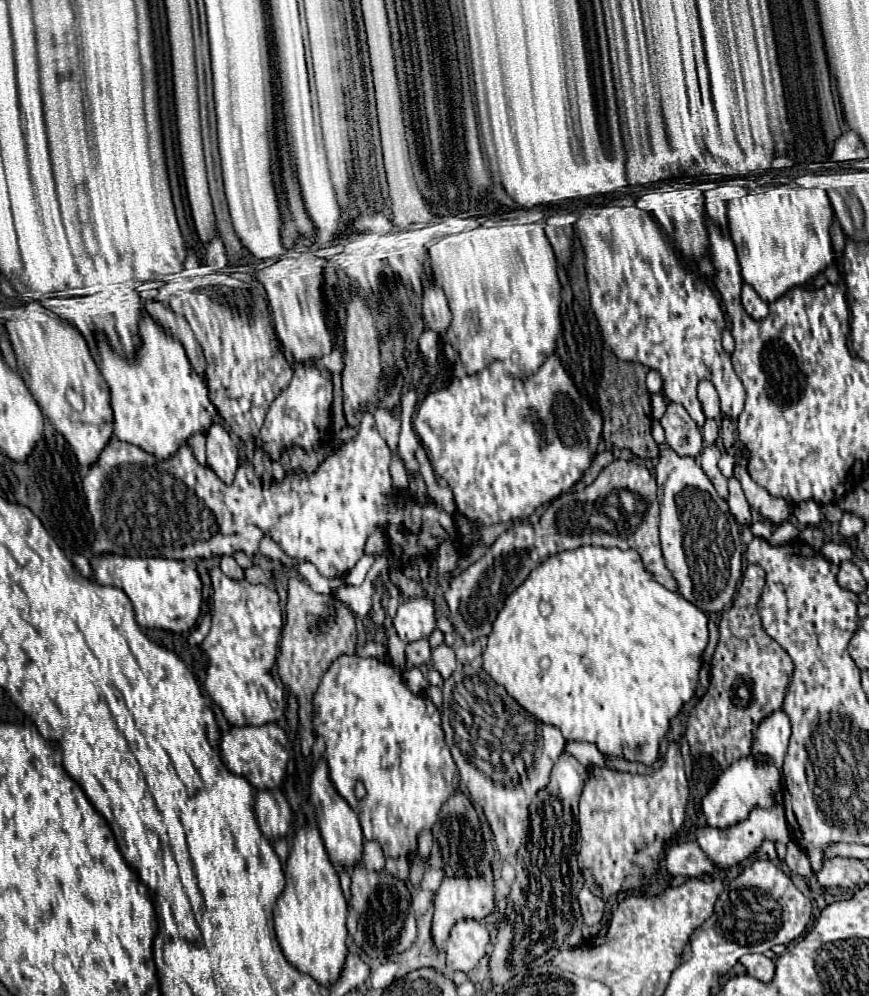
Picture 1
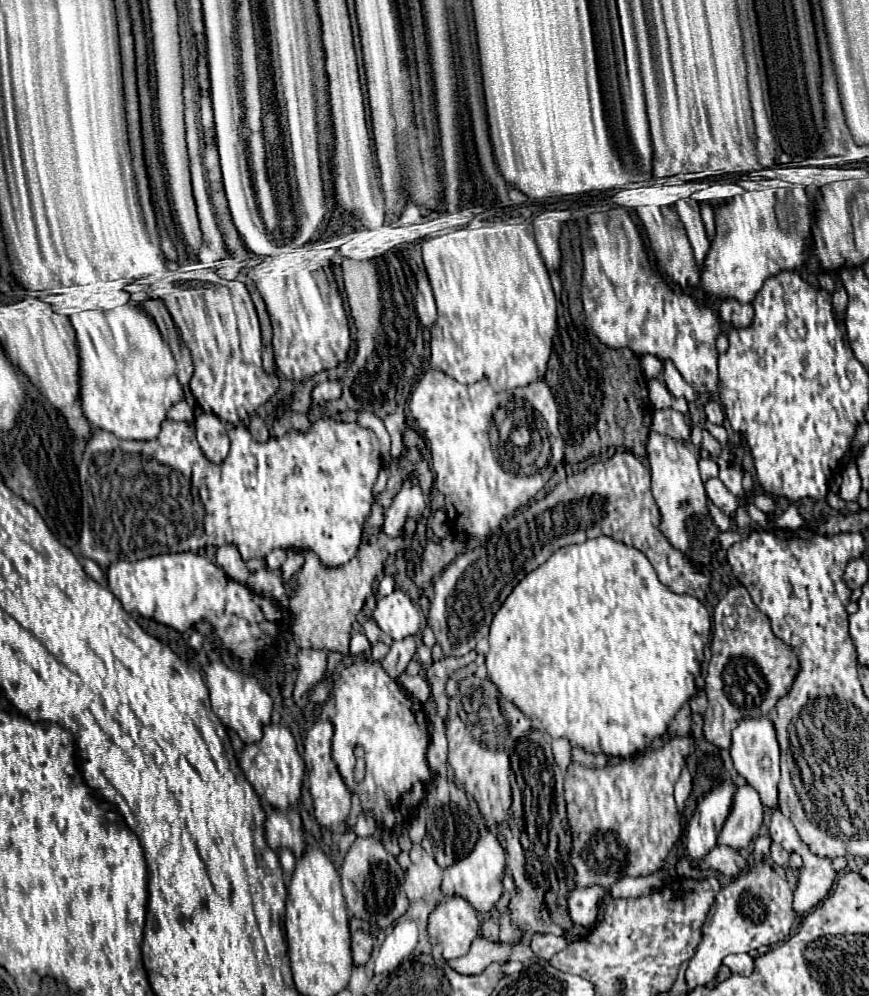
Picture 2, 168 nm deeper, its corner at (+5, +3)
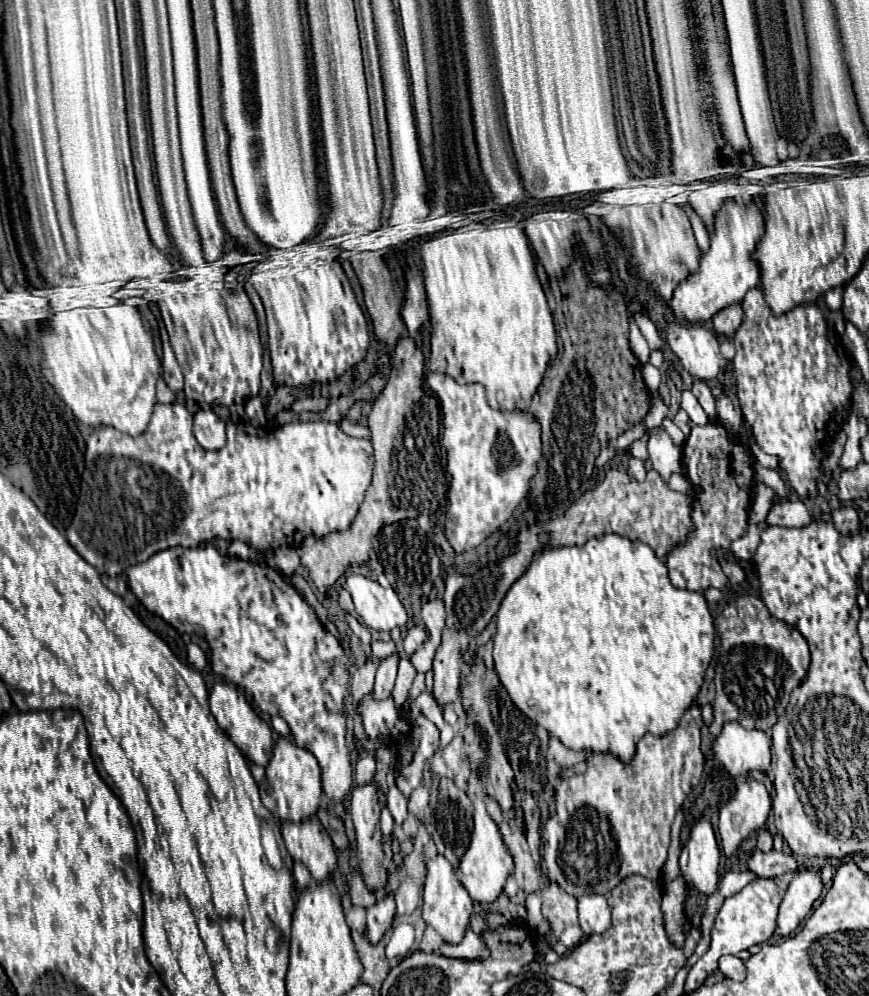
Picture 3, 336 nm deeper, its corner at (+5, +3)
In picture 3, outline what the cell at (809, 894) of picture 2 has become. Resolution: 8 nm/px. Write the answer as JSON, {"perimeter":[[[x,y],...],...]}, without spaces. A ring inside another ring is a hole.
{"perimeter":[[[799,870],[799,874],[789,884],[785,898],[779,906],[779,918],[777,918],[777,932],[779,936],[793,934],[799,924],[807,918],[807,914],[813,908],[813,902],[823,892],[823,880],[815,870]]]}

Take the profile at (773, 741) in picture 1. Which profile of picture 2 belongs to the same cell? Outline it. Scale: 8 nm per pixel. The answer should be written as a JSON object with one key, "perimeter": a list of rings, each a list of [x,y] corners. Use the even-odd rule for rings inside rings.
{"perimeter":[[[769,718],[741,720],[731,734],[731,758],[735,770],[761,794],[765,806],[777,806],[777,782],[779,782],[779,744],[775,728]]]}

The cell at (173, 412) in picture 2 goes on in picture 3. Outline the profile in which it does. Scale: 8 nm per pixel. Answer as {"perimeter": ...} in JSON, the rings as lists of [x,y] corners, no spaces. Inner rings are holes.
{"perimeter":[[[163,380],[157,382],[157,402],[159,404],[173,404],[175,402],[175,392]]]}

